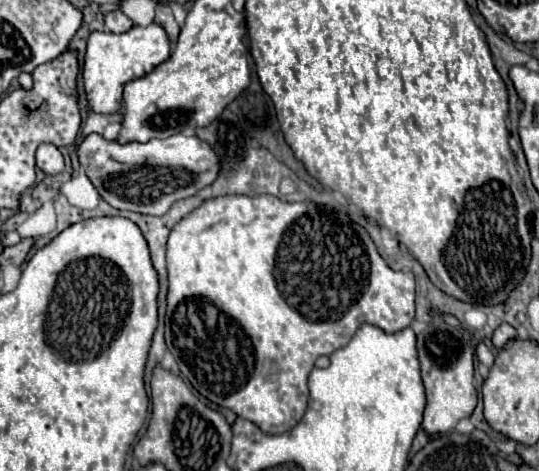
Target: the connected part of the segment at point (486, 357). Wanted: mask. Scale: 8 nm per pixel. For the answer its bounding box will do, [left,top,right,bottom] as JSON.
[475,341,495,367]

